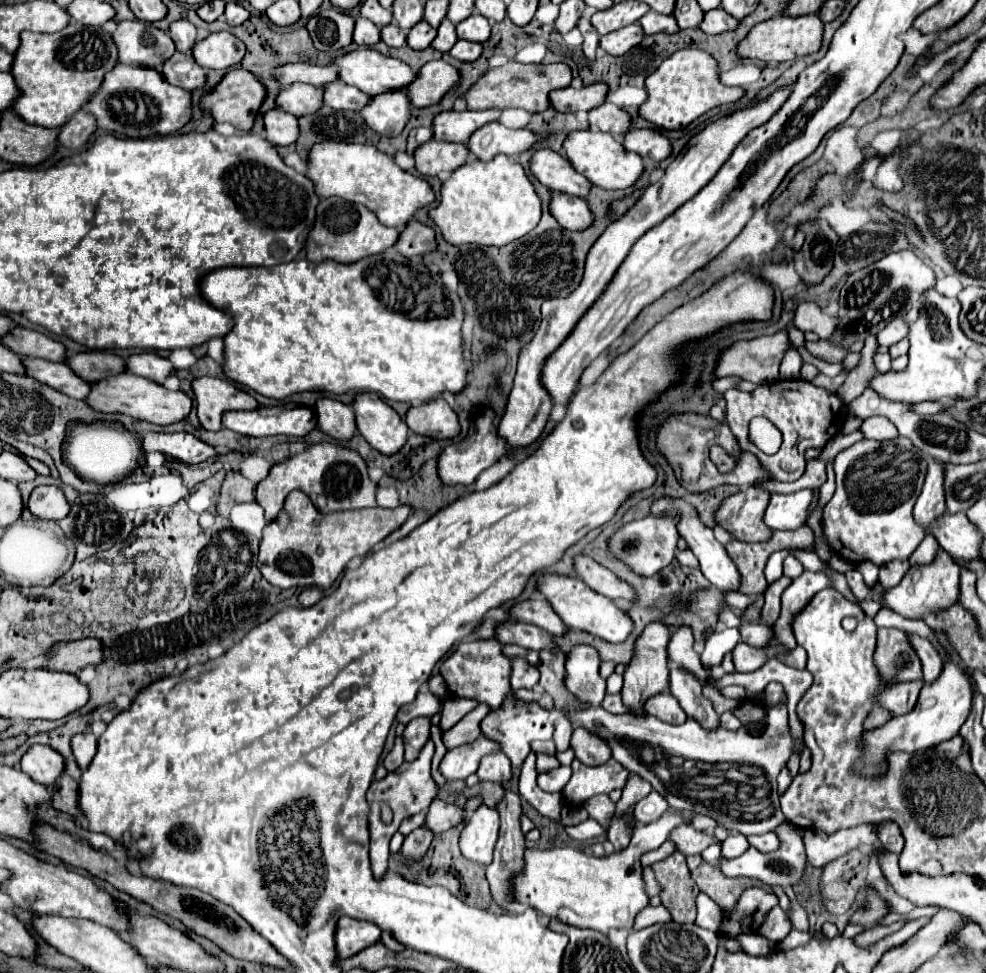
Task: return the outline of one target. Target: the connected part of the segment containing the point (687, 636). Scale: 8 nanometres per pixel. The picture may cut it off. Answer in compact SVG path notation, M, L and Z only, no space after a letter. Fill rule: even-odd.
M681 624L675 628L675 632L667 644L667 656L669 656L669 662L673 662L677 666L681 664L689 672L693 672L699 680L711 678L711 672L701 666L701 660L699 660L697 652L693 650L693 630L687 624Z

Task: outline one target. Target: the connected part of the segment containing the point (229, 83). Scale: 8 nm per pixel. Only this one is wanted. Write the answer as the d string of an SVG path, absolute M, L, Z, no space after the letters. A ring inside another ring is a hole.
M231 68L223 80L201 98L201 110L209 112L215 122L229 122L245 132L251 130L255 112L263 102L265 88L251 72Z

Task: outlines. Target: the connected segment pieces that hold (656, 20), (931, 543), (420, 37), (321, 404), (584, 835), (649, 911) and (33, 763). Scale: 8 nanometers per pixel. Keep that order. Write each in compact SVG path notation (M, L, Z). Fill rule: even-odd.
M649 10L647 16L643 16L643 20L639 20L639 24L641 24L641 28L647 36L657 34L657 32L673 34L673 32L679 30L673 16L665 16L665 14L659 14L659 12L653 12L653 10Z
M927 532L925 538L923 538L923 542L919 544L919 548L915 548L915 552L913 552L911 558L909 558L911 566L929 564L929 562L935 558L937 548L939 548L939 544L935 544L935 536L931 536L931 532Z
M421 20L417 26L413 26L407 34L407 44L413 48L413 50L423 50L427 48L433 38L435 38L437 30L433 26L429 26L425 20Z
M333 398L317 400L315 414L317 414L317 428L337 440L349 440L357 430L351 406L339 400Z
M587 818L585 822L581 824L575 824L575 826L565 826L565 832L579 840L579 842L587 842L587 840L593 840L593 838L601 838L607 834L605 826L601 826L595 818Z
M647 906L635 918L635 928L641 930L641 928L647 928L647 926L653 926L653 924L659 924L659 922L669 922L669 920L671 920L671 914L667 912L665 906L657 906L657 908Z
M33 744L21 758L21 770L29 774L35 782L51 786L63 772L63 756L51 746Z

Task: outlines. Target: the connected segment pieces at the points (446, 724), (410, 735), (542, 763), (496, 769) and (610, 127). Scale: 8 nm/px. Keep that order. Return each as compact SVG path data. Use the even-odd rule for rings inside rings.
M449 696L441 702L441 722L439 728L441 730L449 730L453 724L457 724L465 714L469 714L479 702L475 700L467 700L467 698L455 698Z
M415 718L405 726L403 732L403 744L405 744L405 760L415 760L419 756L419 750L429 740L429 718Z
M537 754L537 772L547 772L557 768L559 762L555 756L547 756L547 754Z
M501 750L493 752L491 756L483 756L475 774L479 776L479 780L505 784L511 778L511 762Z
M605 102L599 108L589 110L589 126L593 130L609 132L613 136L623 136L631 128L631 118L619 106Z

